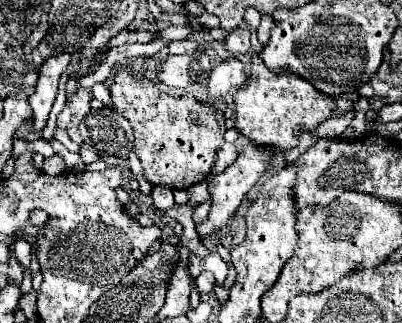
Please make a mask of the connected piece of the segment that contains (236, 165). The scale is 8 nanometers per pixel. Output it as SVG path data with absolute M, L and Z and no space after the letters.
M249 143L247 149L245 149L243 153L239 153L239 157L237 157L223 173L213 175L213 177L207 179L213 205L211 205L209 217L207 217L201 225L197 225L197 233L199 233L201 239L205 239L205 237L211 235L213 231L221 229L221 227L229 221L229 217L231 217L231 215L237 211L237 207L241 205L243 197L249 193L249 189L251 189L251 187L259 181L259 177L265 173L265 169L267 169L267 165L269 165L271 159L273 159L273 157L267 155L267 151L255 151L255 147L251 147L251 143Z

